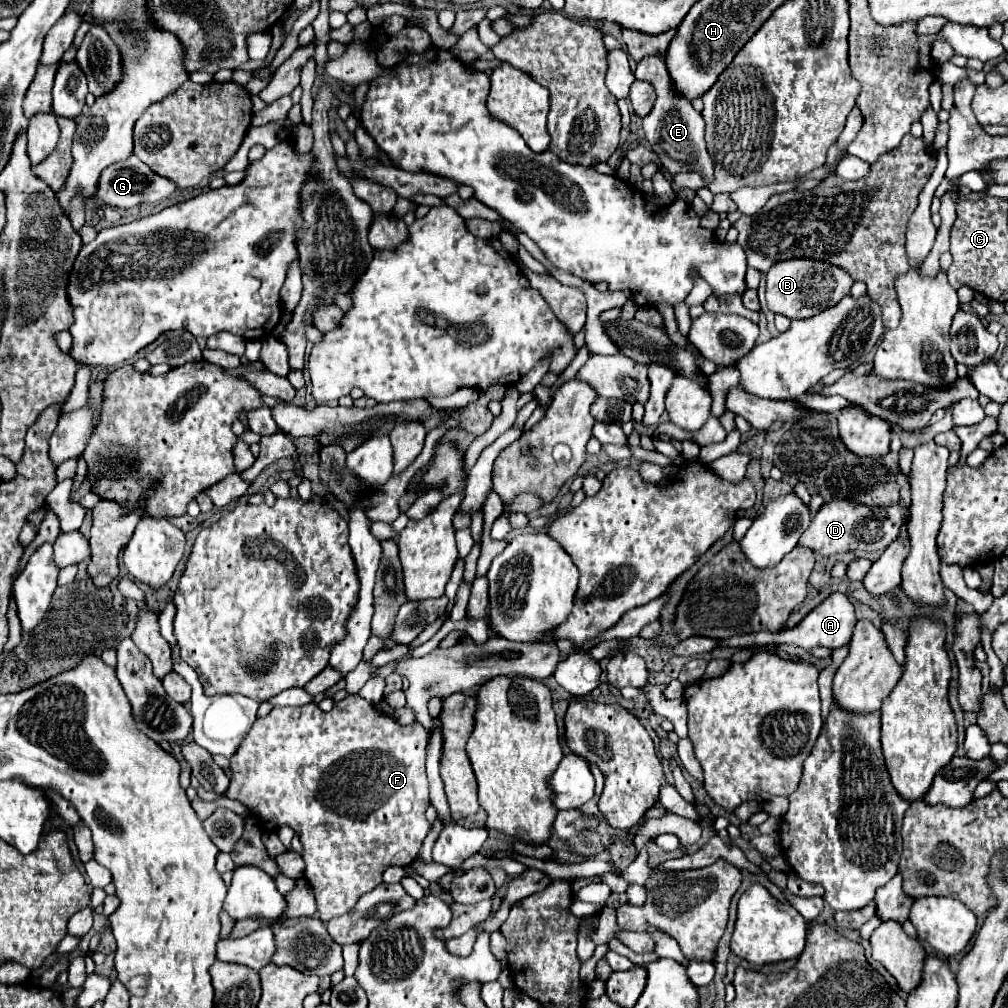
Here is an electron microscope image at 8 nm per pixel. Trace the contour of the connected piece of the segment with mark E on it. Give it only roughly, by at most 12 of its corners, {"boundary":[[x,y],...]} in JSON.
{"boundary":[[665,51],[637,63],[657,99],[643,131],[669,173],[713,181],[705,123],[673,91]]}

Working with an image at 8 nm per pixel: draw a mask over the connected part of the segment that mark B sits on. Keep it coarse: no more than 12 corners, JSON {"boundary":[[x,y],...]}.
{"boundary":[[811,259],[775,263],[767,305],[809,319],[837,305],[853,279]]}

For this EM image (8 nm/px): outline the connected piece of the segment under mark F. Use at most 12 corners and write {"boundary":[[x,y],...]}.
{"boundary":[[275,707],[229,799],[303,843],[317,917],[427,837],[427,731]]}

